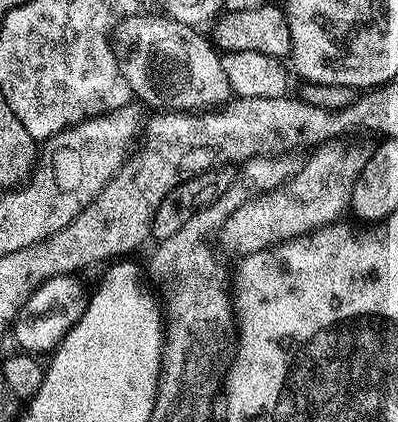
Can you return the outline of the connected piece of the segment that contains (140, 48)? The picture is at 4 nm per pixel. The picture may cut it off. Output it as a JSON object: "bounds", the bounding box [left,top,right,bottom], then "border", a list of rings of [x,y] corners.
{"bounds":[121,16,234,113],"border":[[[136,16],[133,20],[133,65],[122,64],[121,71],[130,85],[132,96],[142,106],[150,105],[153,111],[169,110],[174,113],[190,111],[213,111],[224,106],[234,96],[234,86],[230,85],[225,70],[225,62],[216,44],[204,37],[200,28],[179,23],[174,17]]]}

